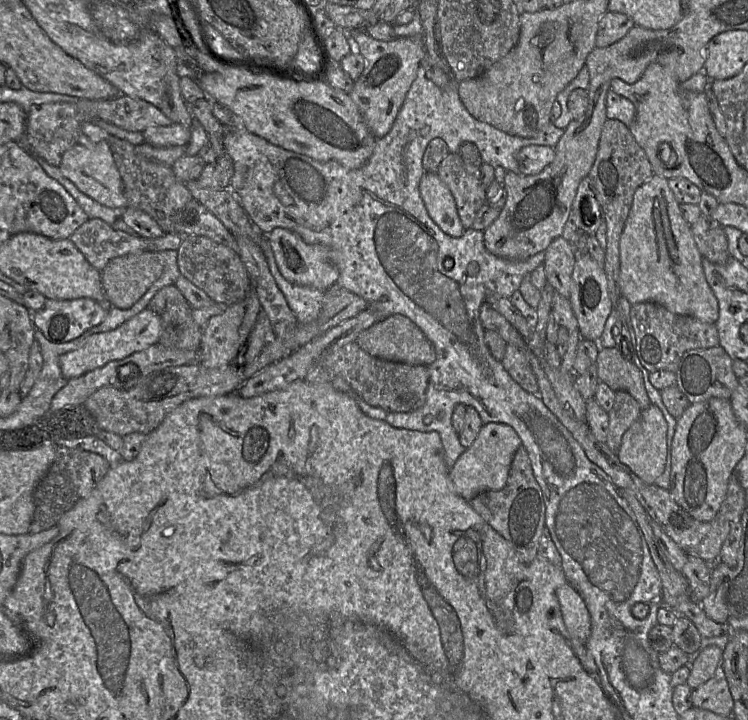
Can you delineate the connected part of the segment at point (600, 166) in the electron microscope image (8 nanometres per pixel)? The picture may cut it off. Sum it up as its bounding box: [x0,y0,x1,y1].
[589,119,653,383]

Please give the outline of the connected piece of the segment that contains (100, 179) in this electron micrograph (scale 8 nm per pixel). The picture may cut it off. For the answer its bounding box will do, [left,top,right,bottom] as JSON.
[60,140,127,208]

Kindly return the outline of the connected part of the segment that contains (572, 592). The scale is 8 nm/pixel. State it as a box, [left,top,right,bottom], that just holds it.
[556,582,591,643]

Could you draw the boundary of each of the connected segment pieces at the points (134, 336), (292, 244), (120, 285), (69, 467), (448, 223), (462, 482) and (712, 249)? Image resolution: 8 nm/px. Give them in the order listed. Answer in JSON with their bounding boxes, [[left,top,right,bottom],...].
[[59,309,160,380],[266,227,339,291],[101,251,165,307],[29,446,112,533],[419,172,465,237],[449,422,521,502],[690,215,732,265]]

